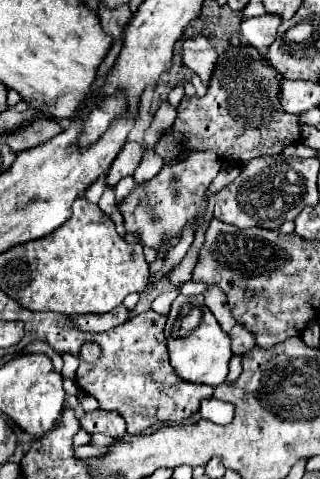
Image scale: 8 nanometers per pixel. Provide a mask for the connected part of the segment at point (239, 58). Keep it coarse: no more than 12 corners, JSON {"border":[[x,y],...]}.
{"border":[[229,46],[173,132],[247,164],[301,138],[269,62]]}

